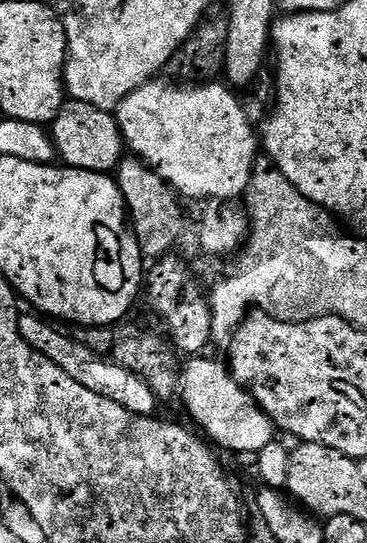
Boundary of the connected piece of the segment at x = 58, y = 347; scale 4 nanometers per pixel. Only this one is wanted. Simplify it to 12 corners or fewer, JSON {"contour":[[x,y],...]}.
{"contour":[[20,313],[33,349],[77,384],[129,408],[156,413],[155,393],[116,362]]}

